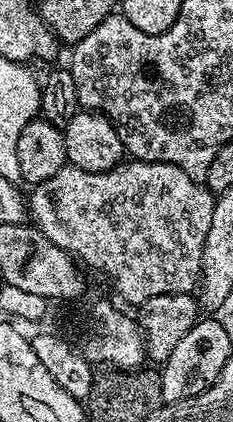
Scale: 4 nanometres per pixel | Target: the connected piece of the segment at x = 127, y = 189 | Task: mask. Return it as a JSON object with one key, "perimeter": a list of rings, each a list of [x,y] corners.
{"perimeter":[[[125,160],[106,172],[86,172],[65,164],[50,180],[35,183],[31,190],[26,210],[36,229],[71,254],[77,263],[105,274],[113,288],[126,301],[133,302],[133,307],[139,308],[150,296],[192,294],[197,289],[202,248],[206,232],[210,232],[216,199],[203,181],[186,176],[182,168],[169,162]]]}

